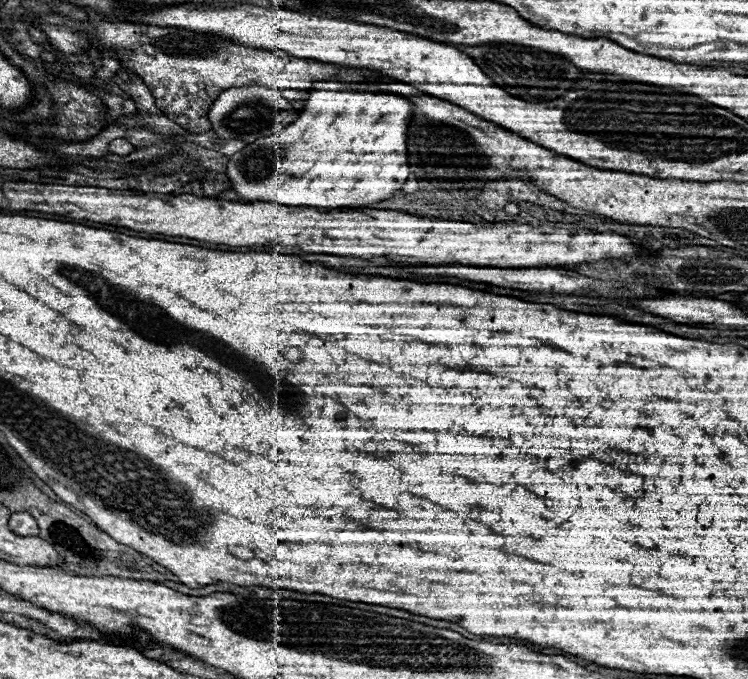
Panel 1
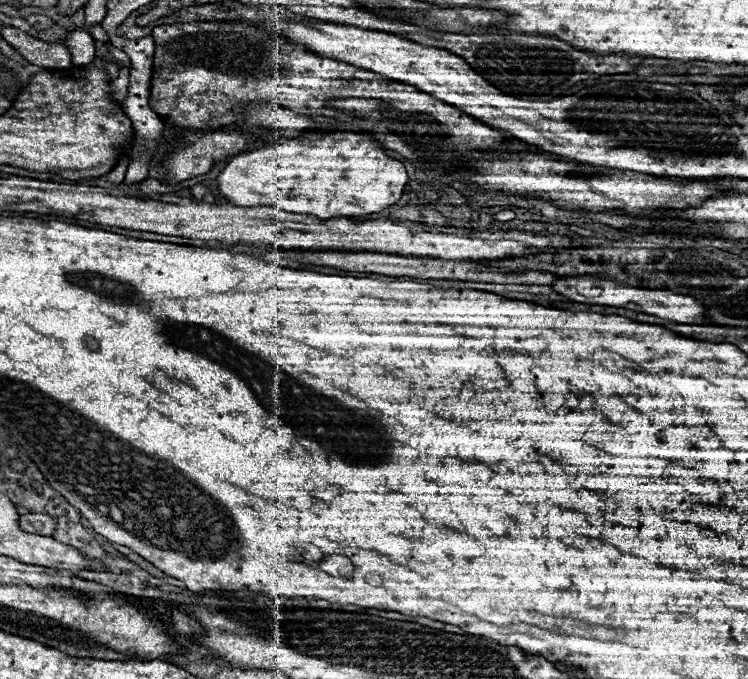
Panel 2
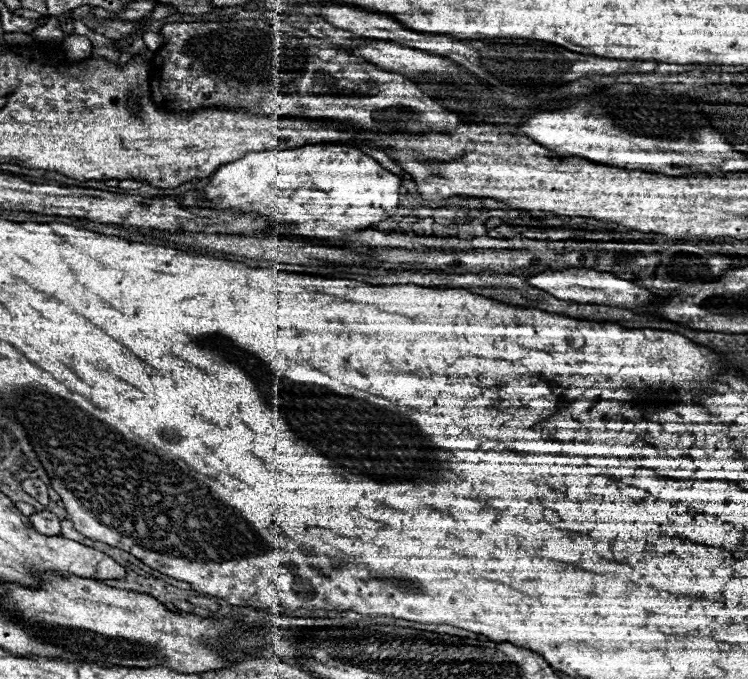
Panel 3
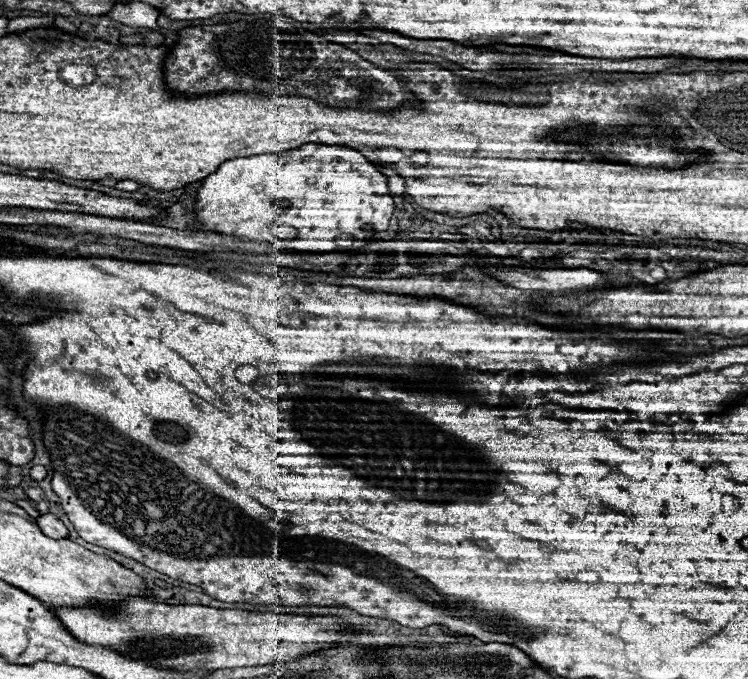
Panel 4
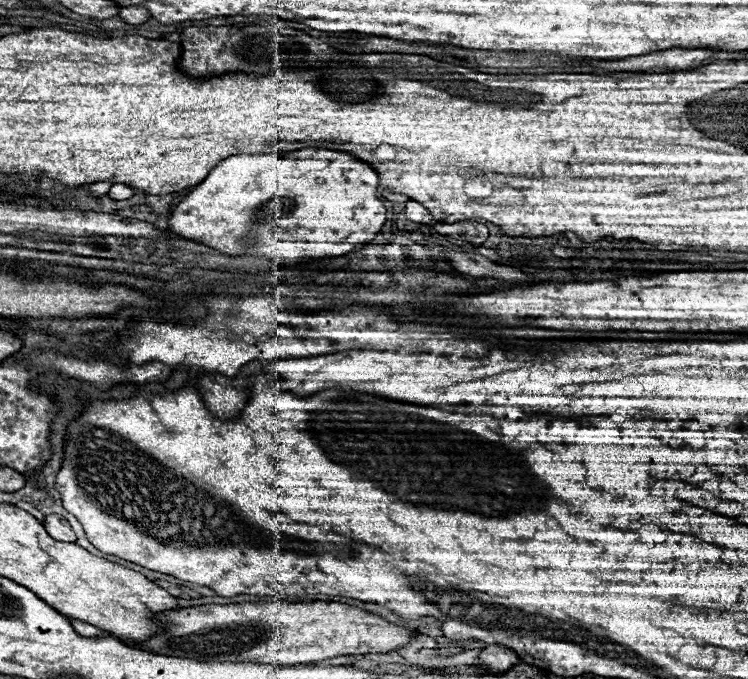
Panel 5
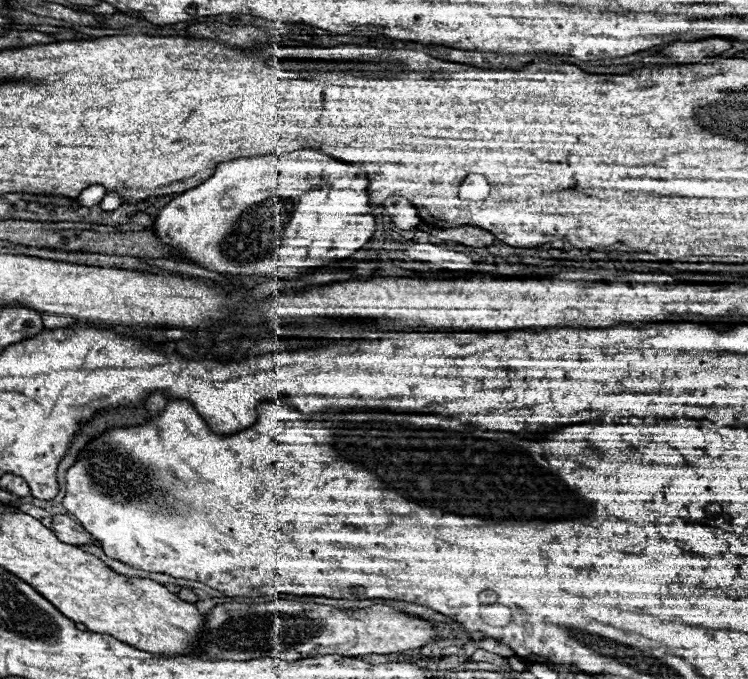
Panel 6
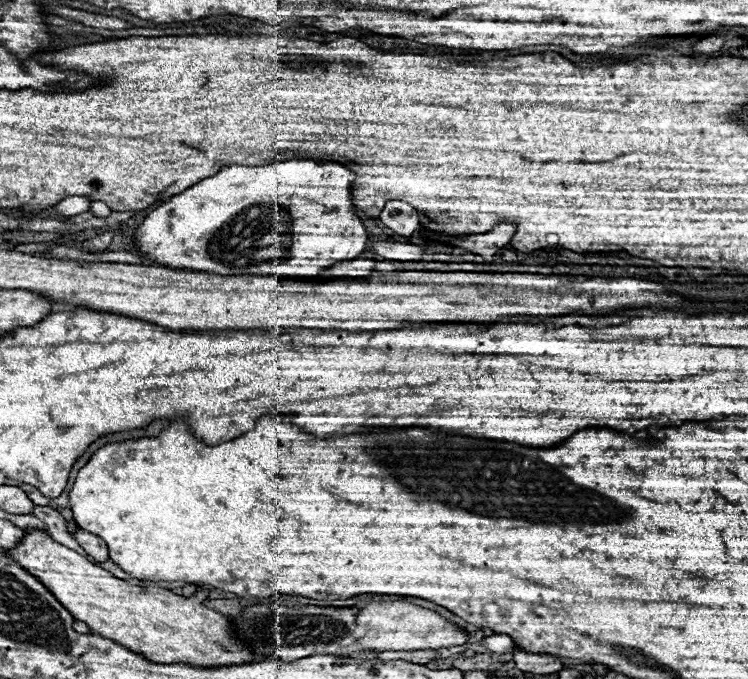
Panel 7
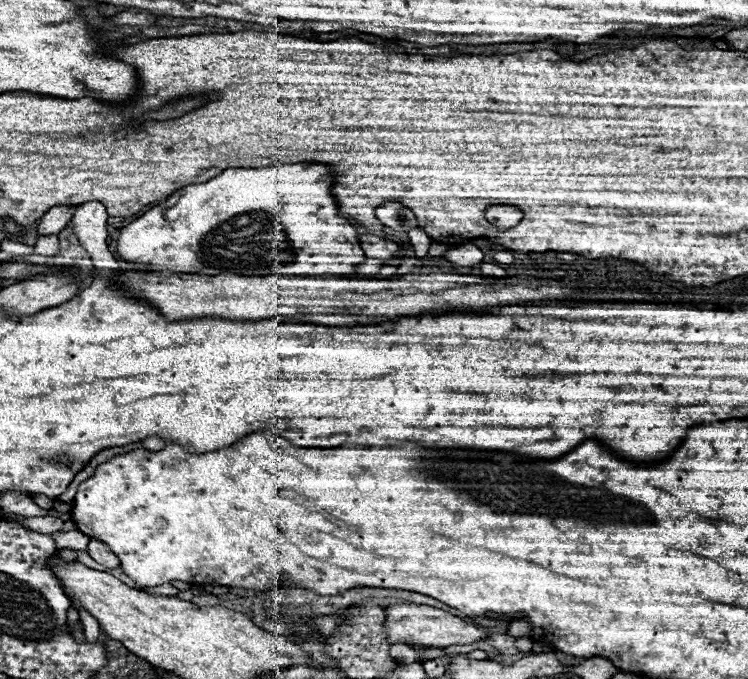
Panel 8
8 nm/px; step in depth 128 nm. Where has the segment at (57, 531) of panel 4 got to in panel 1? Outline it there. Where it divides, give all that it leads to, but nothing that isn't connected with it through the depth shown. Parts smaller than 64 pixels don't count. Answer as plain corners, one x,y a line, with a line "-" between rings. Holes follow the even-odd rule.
14,512
8,520
8,528
14,534
24,534
24,536
38,536
38,532
40,532
36,520
26,512

